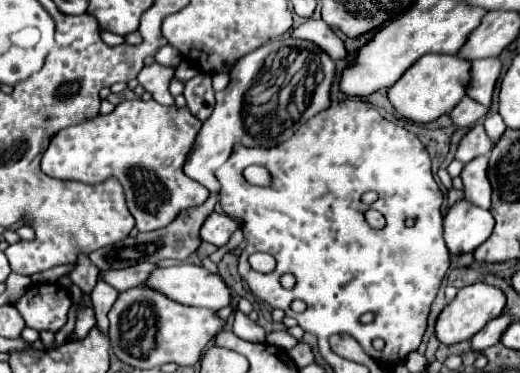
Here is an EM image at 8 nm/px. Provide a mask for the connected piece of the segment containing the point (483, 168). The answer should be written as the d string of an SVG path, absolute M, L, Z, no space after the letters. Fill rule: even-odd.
M489 155L477 157L469 161L461 173L461 179L465 183L465 197L483 209L491 207L491 183L487 179L487 163Z

